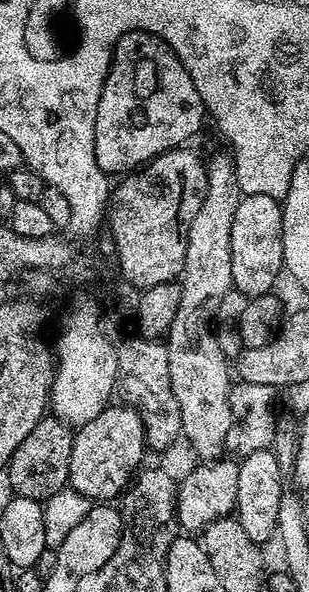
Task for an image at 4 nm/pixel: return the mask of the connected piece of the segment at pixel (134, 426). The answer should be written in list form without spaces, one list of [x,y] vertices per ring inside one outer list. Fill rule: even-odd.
[[[110,403],[95,419],[74,432],[69,460],[68,488],[93,503],[109,503],[120,498],[142,468],[147,446],[143,419],[128,404]]]

